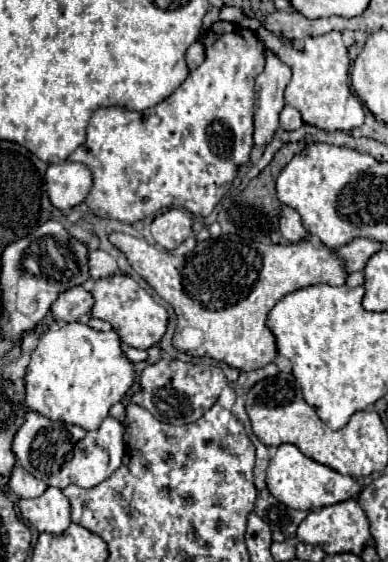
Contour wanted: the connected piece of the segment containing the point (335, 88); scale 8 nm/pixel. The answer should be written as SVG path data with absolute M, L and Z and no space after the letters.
M263 27L257 29L257 37L267 49L277 53L279 59L291 67L293 77L285 87L285 103L293 105L307 125L325 131L351 131L363 125L363 105L349 87L349 55L339 31L295 41L293 47L279 41Z

